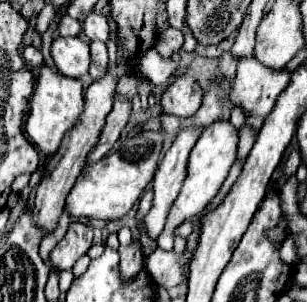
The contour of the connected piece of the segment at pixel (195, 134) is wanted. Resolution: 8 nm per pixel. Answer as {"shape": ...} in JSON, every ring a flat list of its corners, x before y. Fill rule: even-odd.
{"shape":[[186,129,182,131,174,145,166,151,162,163,158,165,158,173,154,175,154,199,152,199,152,209,144,215,142,225,144,231,148,233,150,239,158,239,158,235,162,233,164,225,166,225,166,217,168,211,174,203,174,199,178,197,178,191,184,183,186,177,186,163,188,163,188,155,194,147,194,143,198,141,202,129]]}

